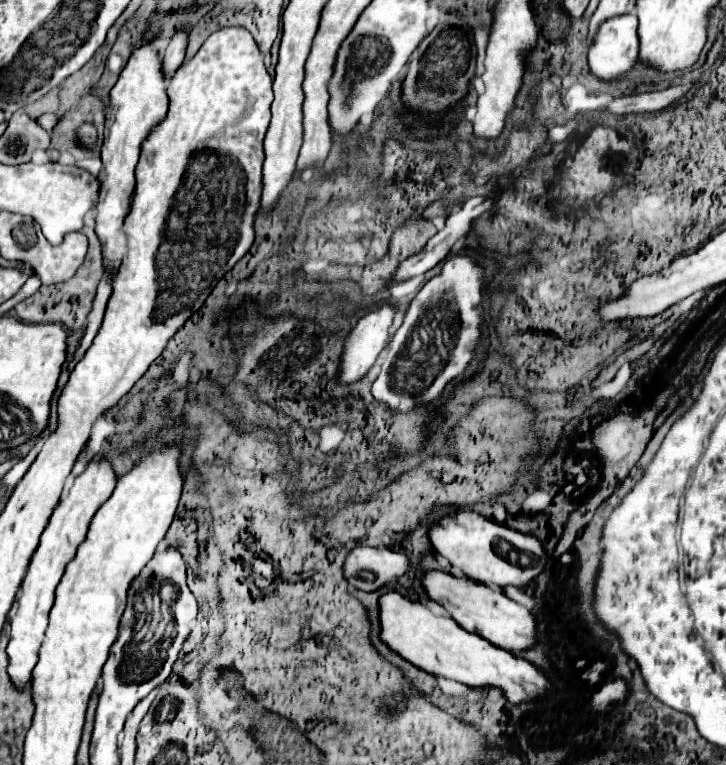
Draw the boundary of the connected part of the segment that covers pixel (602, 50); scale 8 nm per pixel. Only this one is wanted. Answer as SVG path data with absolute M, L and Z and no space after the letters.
M610 18L600 26L596 42L588 50L590 72L602 82L616 82L636 66L638 60L638 18Z

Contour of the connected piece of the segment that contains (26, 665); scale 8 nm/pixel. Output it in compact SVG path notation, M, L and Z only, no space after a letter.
M102 460L100 464L88 464L88 468L78 478L74 478L72 486L64 492L60 504L56 506L40 538L40 546L36 548L36 554L22 582L16 614L10 620L10 642L6 648L6 654L10 660L8 676L18 690L22 690L24 686L28 686L28 682L32 682L32 670L38 662L38 650L42 646L44 630L48 626L50 608L54 606L56 586L60 584L68 562L76 556L78 546L86 540L90 520L94 518L96 510L104 504L104 500L108 500L114 486L116 486L116 474L106 460Z

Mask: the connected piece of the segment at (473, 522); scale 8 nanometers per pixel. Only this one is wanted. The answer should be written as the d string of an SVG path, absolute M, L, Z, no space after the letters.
M460 512L452 518L442 518L440 524L430 530L430 542L438 554L442 554L454 568L462 570L470 580L496 584L500 588L524 588L532 578L540 576L546 566L546 552L538 538L524 536L514 528L486 520L476 512Z

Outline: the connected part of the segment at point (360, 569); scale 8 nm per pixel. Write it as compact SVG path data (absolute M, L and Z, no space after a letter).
M360 546L348 556L344 572L348 582L358 590L376 592L388 582L402 578L408 572L408 566L410 560L406 554L394 552L390 548Z

